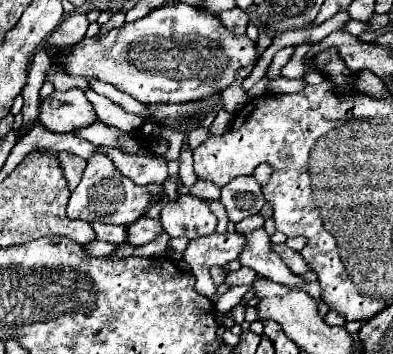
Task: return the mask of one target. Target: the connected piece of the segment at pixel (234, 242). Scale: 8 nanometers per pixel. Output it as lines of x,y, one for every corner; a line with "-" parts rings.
213,233
207,237
193,239
189,243
183,253
183,259
191,265
193,275
197,277
195,289
201,295
213,299
217,285
213,283
209,269
213,265
227,265
229,261
239,259
239,251
243,251
245,243
247,241
243,239
243,233

